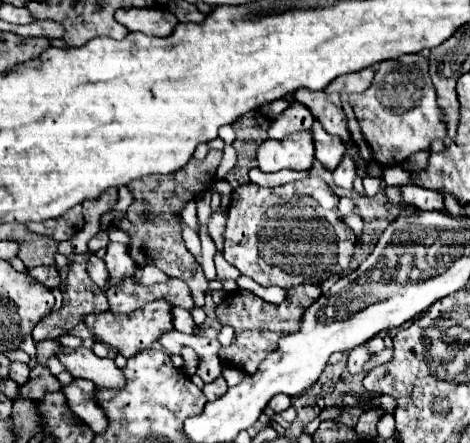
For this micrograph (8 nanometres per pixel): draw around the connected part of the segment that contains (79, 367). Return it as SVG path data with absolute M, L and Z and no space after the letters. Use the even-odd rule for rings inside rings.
M64 348L58 354L60 362L74 378L92 380L98 388L118 388L124 386L124 372L114 364L112 358L98 358L88 348Z

